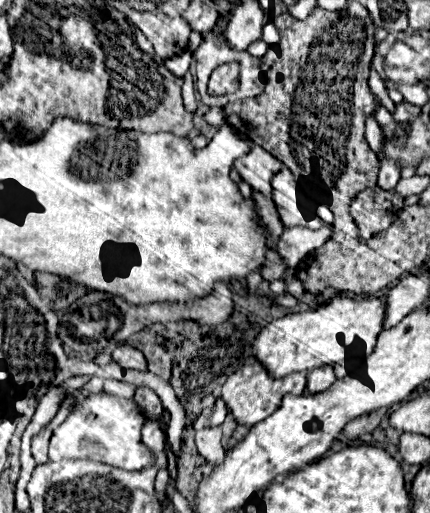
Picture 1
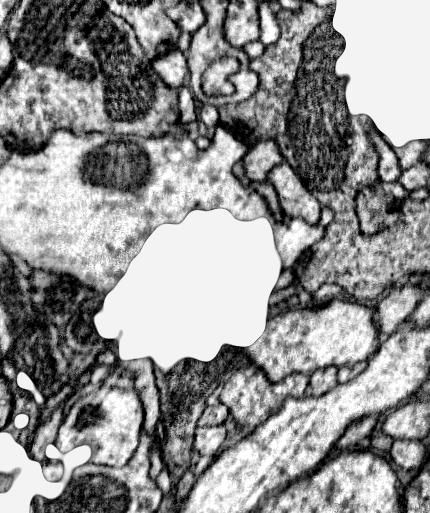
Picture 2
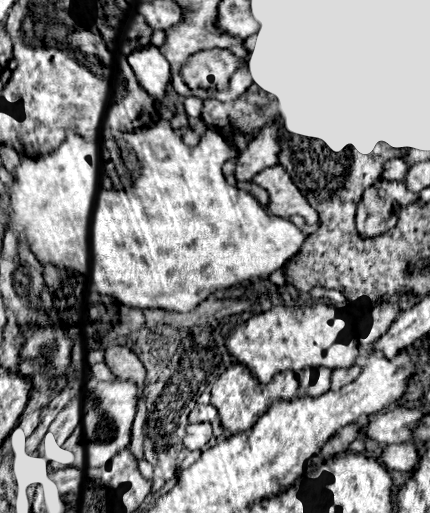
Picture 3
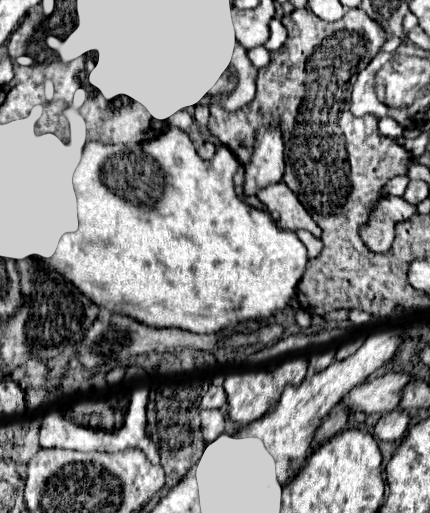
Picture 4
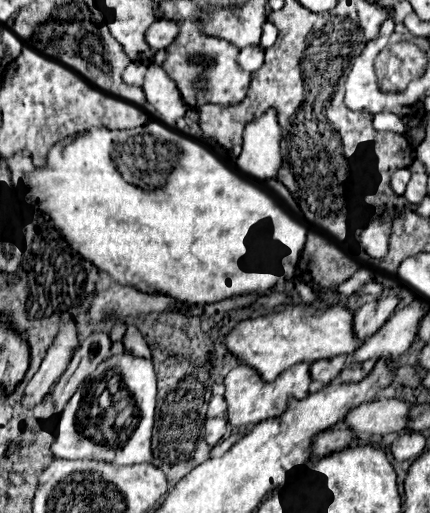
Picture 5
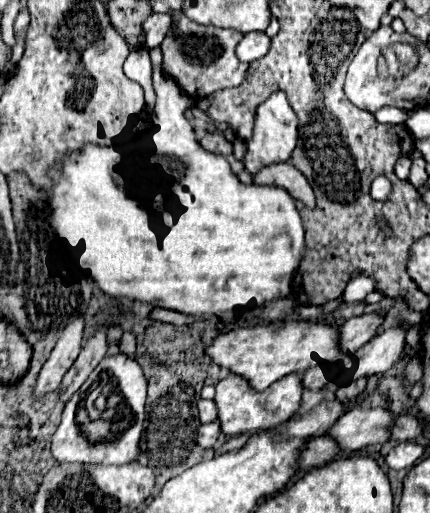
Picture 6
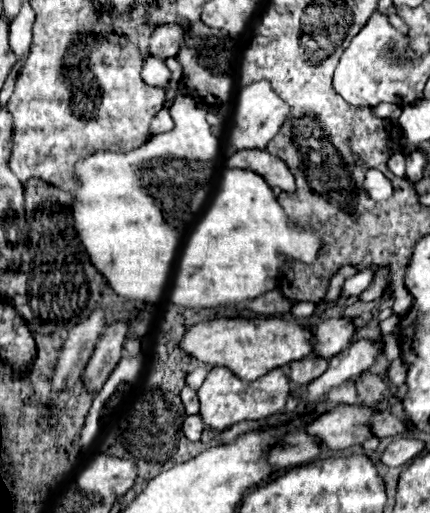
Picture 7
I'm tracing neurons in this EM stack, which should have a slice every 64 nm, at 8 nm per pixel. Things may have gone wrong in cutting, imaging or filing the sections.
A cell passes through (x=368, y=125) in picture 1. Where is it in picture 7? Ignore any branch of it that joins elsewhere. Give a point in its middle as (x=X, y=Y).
(x=398, y=163)

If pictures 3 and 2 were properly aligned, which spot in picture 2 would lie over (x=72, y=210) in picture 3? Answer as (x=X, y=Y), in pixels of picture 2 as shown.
(x=59, y=205)

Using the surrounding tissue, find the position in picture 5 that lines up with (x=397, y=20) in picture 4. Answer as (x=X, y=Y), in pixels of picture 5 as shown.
(x=391, y=5)

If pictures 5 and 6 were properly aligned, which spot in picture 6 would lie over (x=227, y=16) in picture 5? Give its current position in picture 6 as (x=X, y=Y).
(x=230, y=5)

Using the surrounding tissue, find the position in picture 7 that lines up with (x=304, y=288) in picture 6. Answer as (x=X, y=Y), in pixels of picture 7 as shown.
(x=288, y=281)

